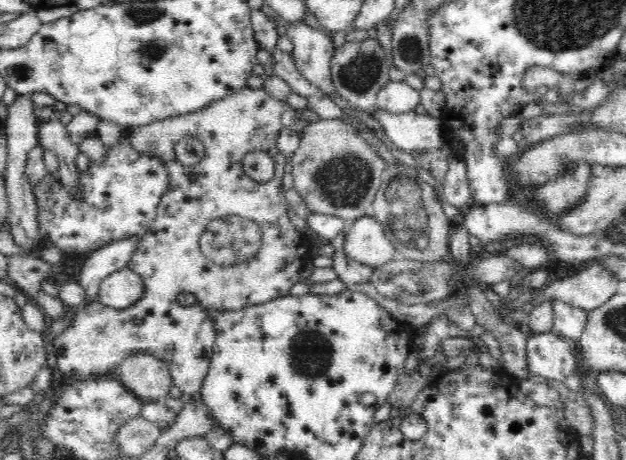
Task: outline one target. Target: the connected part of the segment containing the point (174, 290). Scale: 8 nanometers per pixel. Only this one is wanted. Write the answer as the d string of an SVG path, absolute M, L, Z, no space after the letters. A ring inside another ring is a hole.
M245 86L224 100L214 100L208 104L208 108L200 108L200 112L157 120L130 131L130 143L136 152L160 157L170 172L168 190L160 198L156 218L139 240L137 251L132 253L127 264L142 278L146 292L144 298L124 310L103 306L97 299L77 314L72 324L54 339L60 371L74 381L90 375L110 375L128 356L150 354L168 364L173 384L178 386L185 397L196 396L208 374L217 335L208 310L240 310L252 304L270 302L272 298L286 294L290 296L290 289L300 282L300 272L311 258L312 243L296 230L288 217L289 204L284 199L282 179L289 167L286 165L286 157L276 147L276 139L282 128L295 124L300 118L300 112L290 107L286 100L280 101L270 96L263 86L258 90ZM182 138L198 138L204 144L204 158L196 164L190 164L194 170L188 170L189 166L176 160L174 146ZM254 151L267 152L275 162L274 176L266 182L254 181L243 171L242 159ZM188 174L195 174L196 179L188 179Z

